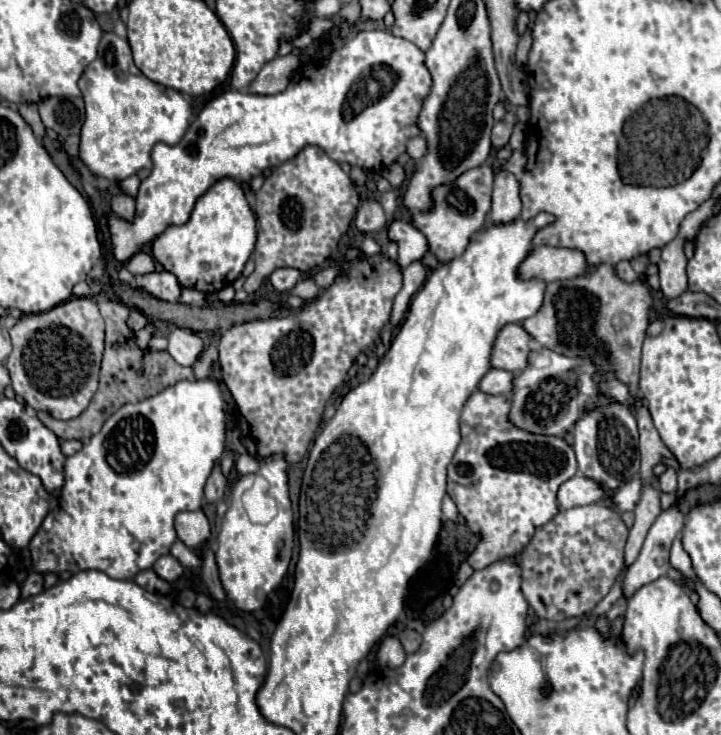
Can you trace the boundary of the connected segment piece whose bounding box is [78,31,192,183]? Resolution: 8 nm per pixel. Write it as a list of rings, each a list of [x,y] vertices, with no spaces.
[[[114,31],[102,35],[98,57],[80,79],[80,91],[86,101],[86,125],[80,135],[80,159],[98,177],[120,181],[140,169],[150,169],[150,149],[160,141],[176,145],[192,119],[192,105],[174,89],[152,83],[132,61],[126,39]]]

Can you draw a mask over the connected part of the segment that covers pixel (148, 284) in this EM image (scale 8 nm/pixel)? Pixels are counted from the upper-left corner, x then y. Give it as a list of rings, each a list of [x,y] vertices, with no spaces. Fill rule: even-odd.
[[[168,271],[140,275],[138,277],[138,285],[142,289],[146,289],[150,295],[154,295],[156,299],[164,299],[164,301],[172,301],[172,303],[178,301],[180,299],[180,293],[182,293],[182,285]]]

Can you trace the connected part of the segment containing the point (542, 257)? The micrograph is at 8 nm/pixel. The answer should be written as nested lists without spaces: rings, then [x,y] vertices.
[[[536,247],[522,263],[522,277],[538,277],[546,283],[586,273],[588,261],[582,251],[566,247]]]

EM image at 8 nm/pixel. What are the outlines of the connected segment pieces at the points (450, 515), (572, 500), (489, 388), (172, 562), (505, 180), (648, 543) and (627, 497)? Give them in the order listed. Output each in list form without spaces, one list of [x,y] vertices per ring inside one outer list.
[[[446,495],[444,501],[442,501],[442,513],[444,513],[444,517],[450,519],[450,521],[456,521],[456,519],[458,519],[458,507],[456,507],[456,503],[454,503],[448,495]]]
[[[572,477],[558,489],[558,507],[560,509],[572,509],[576,505],[590,505],[596,501],[602,501],[604,491],[594,485],[594,481],[586,477]]]
[[[490,369],[482,381],[480,381],[480,391],[490,393],[490,395],[508,395],[510,393],[510,377],[514,377],[508,371],[502,369]]]
[[[162,555],[162,557],[154,563],[152,569],[156,571],[156,575],[158,575],[160,579],[164,579],[164,581],[168,581],[168,583],[176,581],[176,579],[184,573],[182,565],[180,565],[174,557],[170,557],[170,555]]]
[[[502,169],[494,177],[494,193],[492,193],[492,221],[510,221],[510,217],[518,217],[522,211],[520,201],[520,181],[514,173]]]
[[[670,507],[668,511],[660,513],[660,517],[648,531],[648,537],[644,541],[638,559],[624,573],[622,581],[624,599],[630,599],[642,585],[652,583],[658,577],[666,575],[666,571],[670,569],[668,563],[670,545],[678,535],[678,531],[682,529],[682,525],[684,525],[684,515],[676,507]]]
[[[640,479],[628,481],[622,489],[618,489],[618,493],[612,493],[612,507],[618,513],[632,511],[638,503],[638,497],[640,497]]]

